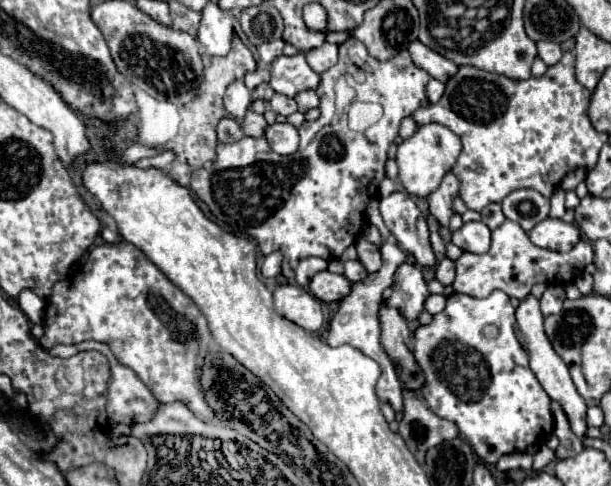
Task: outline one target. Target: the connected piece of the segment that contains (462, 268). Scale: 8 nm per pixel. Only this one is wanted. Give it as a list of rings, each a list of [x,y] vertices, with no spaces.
[[[505,220],[499,228],[493,230],[493,242],[487,254],[471,254],[463,252],[463,256],[455,262],[457,266],[457,278],[453,282],[455,292],[473,296],[473,298],[487,298],[493,290],[503,290],[507,296],[523,300],[531,286],[537,282],[543,284],[571,284],[575,282],[583,268],[593,262],[593,246],[591,242],[579,240],[569,252],[553,252],[547,248],[535,246],[527,232],[511,220]]]

